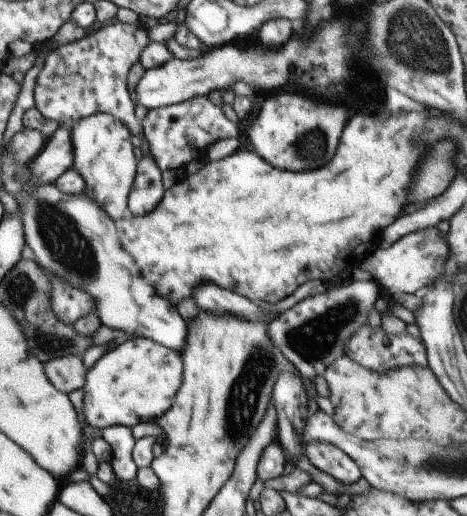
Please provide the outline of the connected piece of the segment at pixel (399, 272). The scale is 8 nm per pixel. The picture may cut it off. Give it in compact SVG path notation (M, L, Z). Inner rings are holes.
M428 228L422 232L408 234L396 244L392 244L390 248L378 248L372 256L366 258L363 269L374 274L374 280L384 290L388 290L387 292L414 294L420 288L432 286L436 280L440 280L440 276L447 274L448 254L450 254L450 248L448 248L448 242L442 238L442 234L436 228Z

